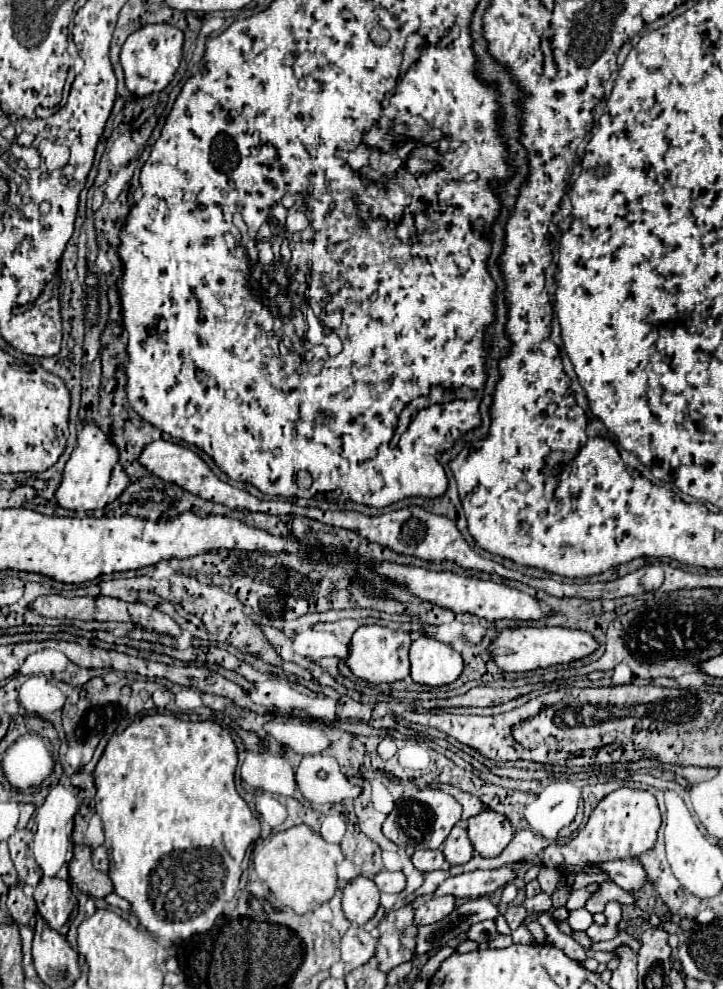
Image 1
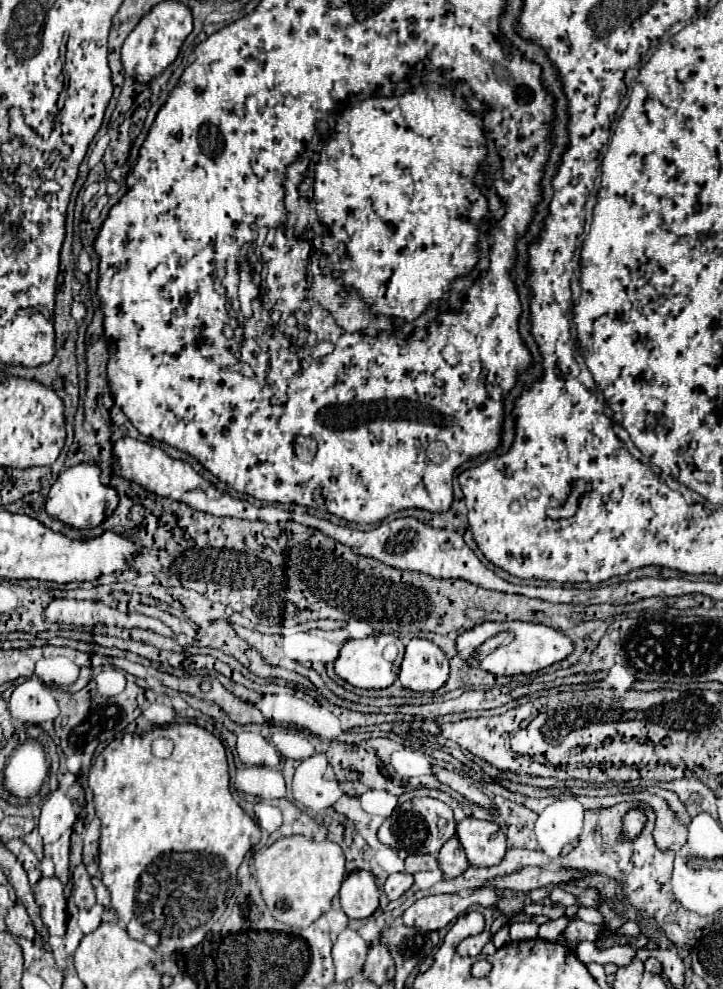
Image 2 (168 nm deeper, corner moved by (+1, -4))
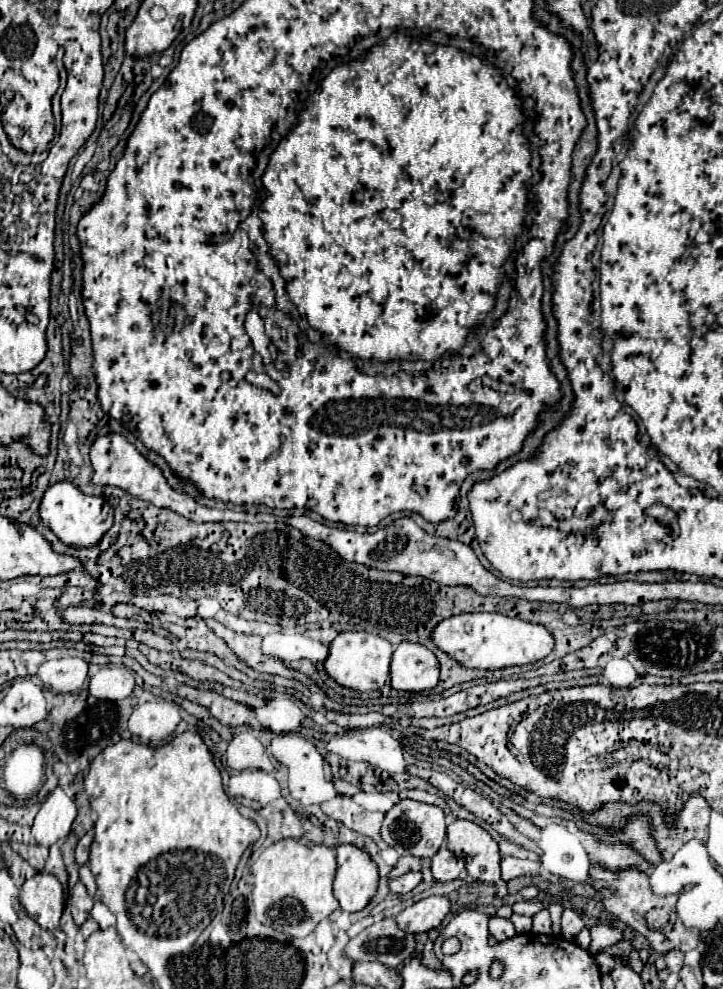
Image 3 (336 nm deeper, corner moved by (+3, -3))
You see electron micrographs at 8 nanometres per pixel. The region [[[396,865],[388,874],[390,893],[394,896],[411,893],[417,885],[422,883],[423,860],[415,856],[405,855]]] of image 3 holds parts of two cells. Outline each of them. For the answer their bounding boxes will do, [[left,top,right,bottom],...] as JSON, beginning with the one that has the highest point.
[[388,855,423,878],[388,871,422,896]]

